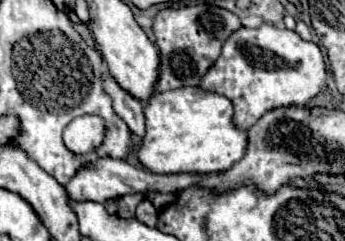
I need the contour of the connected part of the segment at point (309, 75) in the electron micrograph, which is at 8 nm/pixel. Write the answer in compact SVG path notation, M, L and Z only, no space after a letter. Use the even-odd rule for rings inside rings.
M263 22L259 28L231 32L221 56L205 72L199 88L221 94L233 104L233 124L247 132L267 110L281 106L305 106L325 86L325 60L317 44L301 40L293 30Z

